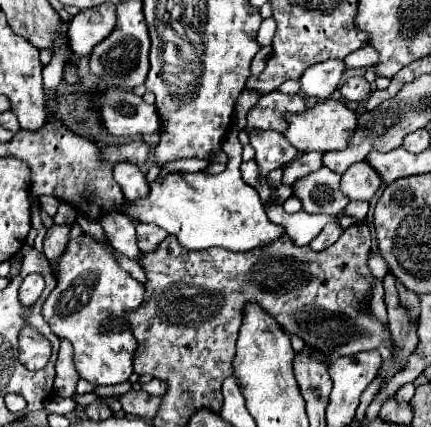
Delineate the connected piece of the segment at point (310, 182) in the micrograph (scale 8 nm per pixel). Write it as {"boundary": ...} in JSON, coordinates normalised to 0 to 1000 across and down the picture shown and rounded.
{"boundary":[[[754,386],[675,433],[675,457],[703,475],[712,499],[749,499],[782,508],[810,475],[805,461],[787,447],[791,410],[773,405]]]}

